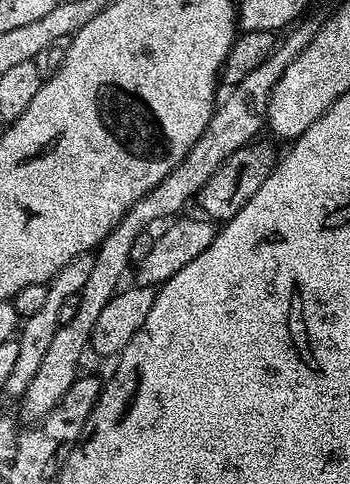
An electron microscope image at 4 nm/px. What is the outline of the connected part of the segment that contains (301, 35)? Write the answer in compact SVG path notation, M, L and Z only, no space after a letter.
M302 19L296 26L290 27L287 32L289 37L282 44L280 41L267 59L261 62L255 70L251 70L235 88L226 93L227 98L224 97L220 101L211 122L208 123L207 130L200 136L191 151L184 156L183 162L167 178L163 178L163 182L153 187L139 202L133 204L124 218L109 232L104 242L99 244L93 252L95 266L91 269L90 276L87 277L87 286L83 286L83 290L77 296L75 315L71 318L71 322L58 327L55 338L51 338L51 346L39 365L39 371L35 374L35 378L31 378L31 386L27 386L27 390L19 397L21 412L29 419L26 421L39 422L48 412L55 410L63 394L67 394L67 390L71 390L71 386L77 381L79 375L77 363L84 358L85 348L87 352L90 347L95 322L99 322L99 313L103 311L103 306L107 306L109 300L117 295L122 287L121 275L129 267L131 268L131 249L135 241L144 235L144 227L157 220L163 222L172 219L182 213L179 211L188 201L190 203L196 197L207 180L215 174L215 170L235 150L252 143L258 137L256 135L261 128L264 129L268 121L270 98L273 96L275 84L283 76L283 70L287 70L287 66L291 66L291 62L295 62L295 58L303 54L311 38L315 38L319 24L318 21L309 19Z

